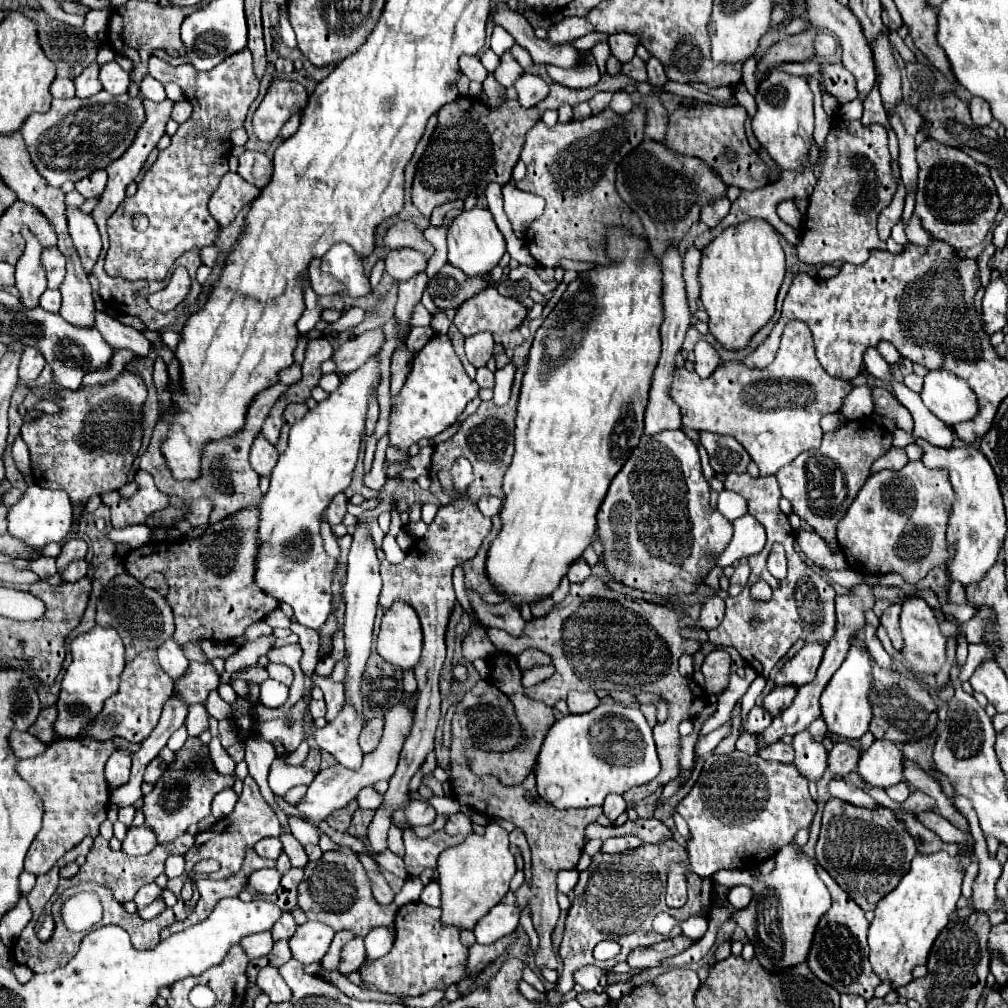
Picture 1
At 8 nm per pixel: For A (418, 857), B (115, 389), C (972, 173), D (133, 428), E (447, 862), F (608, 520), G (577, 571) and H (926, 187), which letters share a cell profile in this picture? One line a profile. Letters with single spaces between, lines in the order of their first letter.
A
B D
C H
E
F
G

